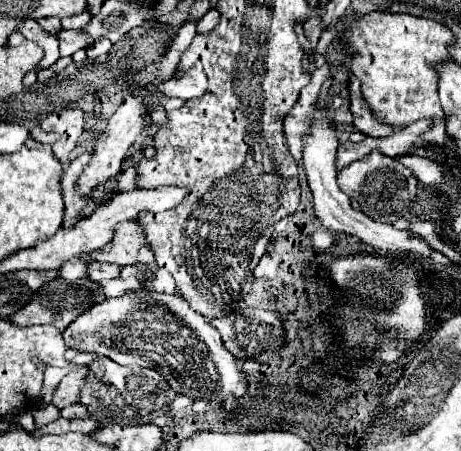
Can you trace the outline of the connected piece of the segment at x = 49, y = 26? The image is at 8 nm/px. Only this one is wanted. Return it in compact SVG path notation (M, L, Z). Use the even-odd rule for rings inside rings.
M46 17L46 19L40 19L38 21L40 23L40 27L46 31L46 33L50 33L50 35L58 35L60 33L60 19L57 17Z

